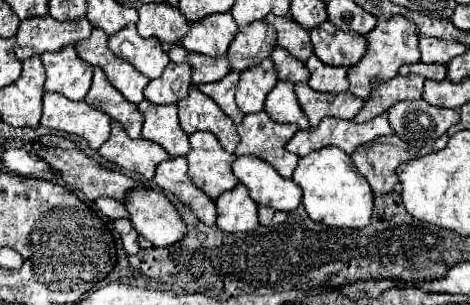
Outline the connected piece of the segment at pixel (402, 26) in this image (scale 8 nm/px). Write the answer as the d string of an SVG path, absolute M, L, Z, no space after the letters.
M391 16L387 20L379 20L377 26L367 34L369 48L367 54L349 68L347 80L349 80L349 92L359 98L369 98L371 94L371 80L377 76L381 80L395 78L399 68L409 62L419 62L419 32L417 26L407 16Z

